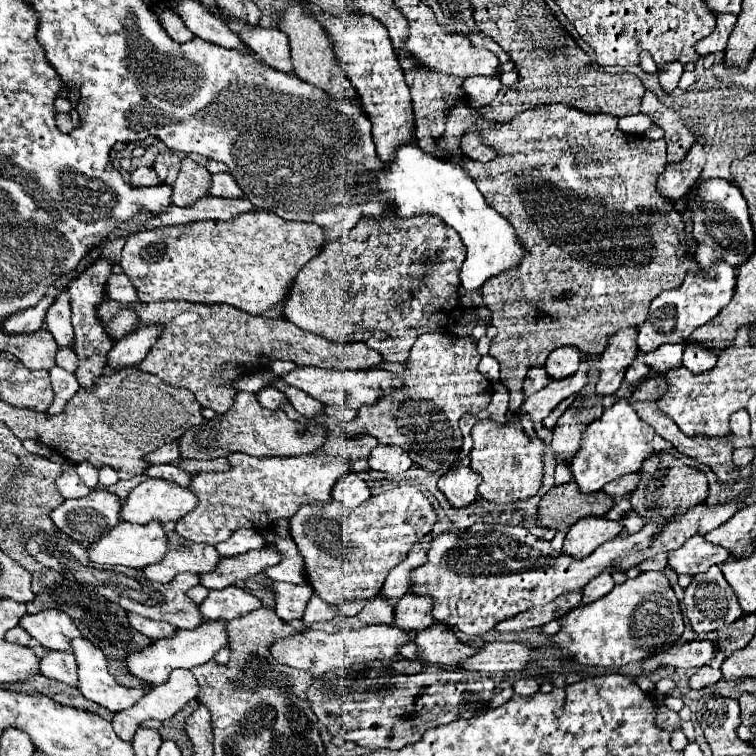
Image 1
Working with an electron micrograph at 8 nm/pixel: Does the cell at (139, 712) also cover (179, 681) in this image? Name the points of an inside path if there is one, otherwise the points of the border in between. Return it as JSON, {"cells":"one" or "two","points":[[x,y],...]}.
{"cells":"one","points":[[160,701]]}

